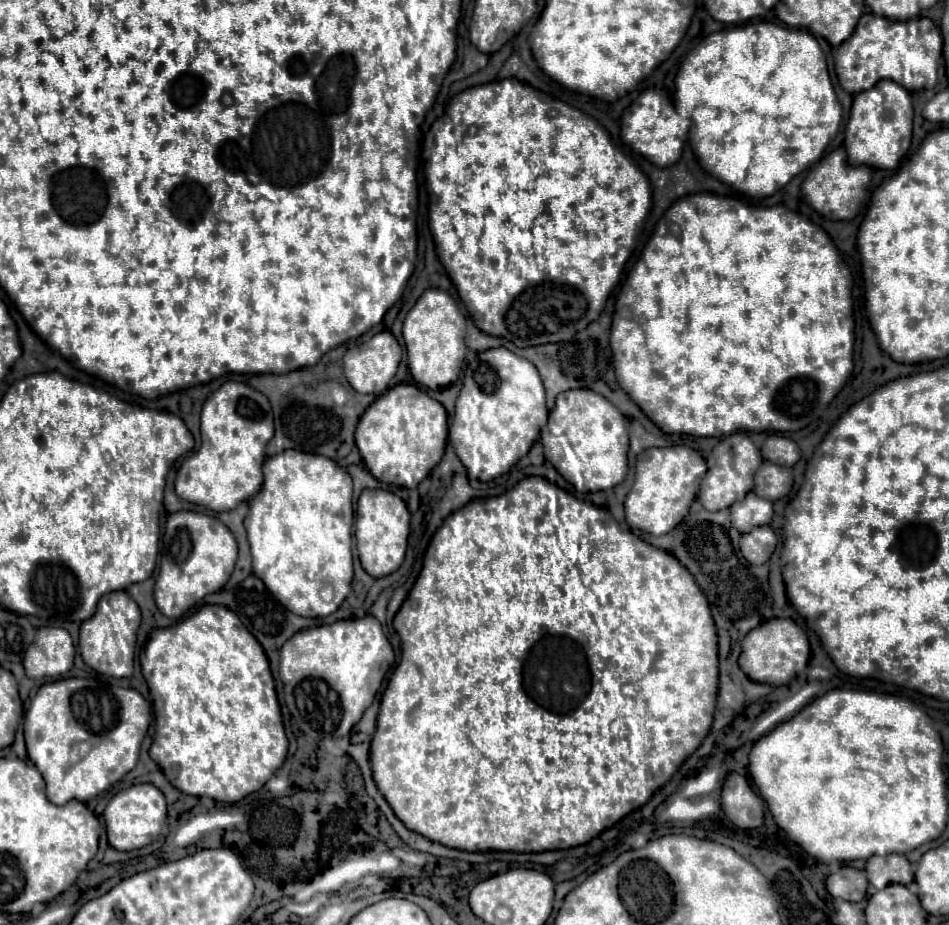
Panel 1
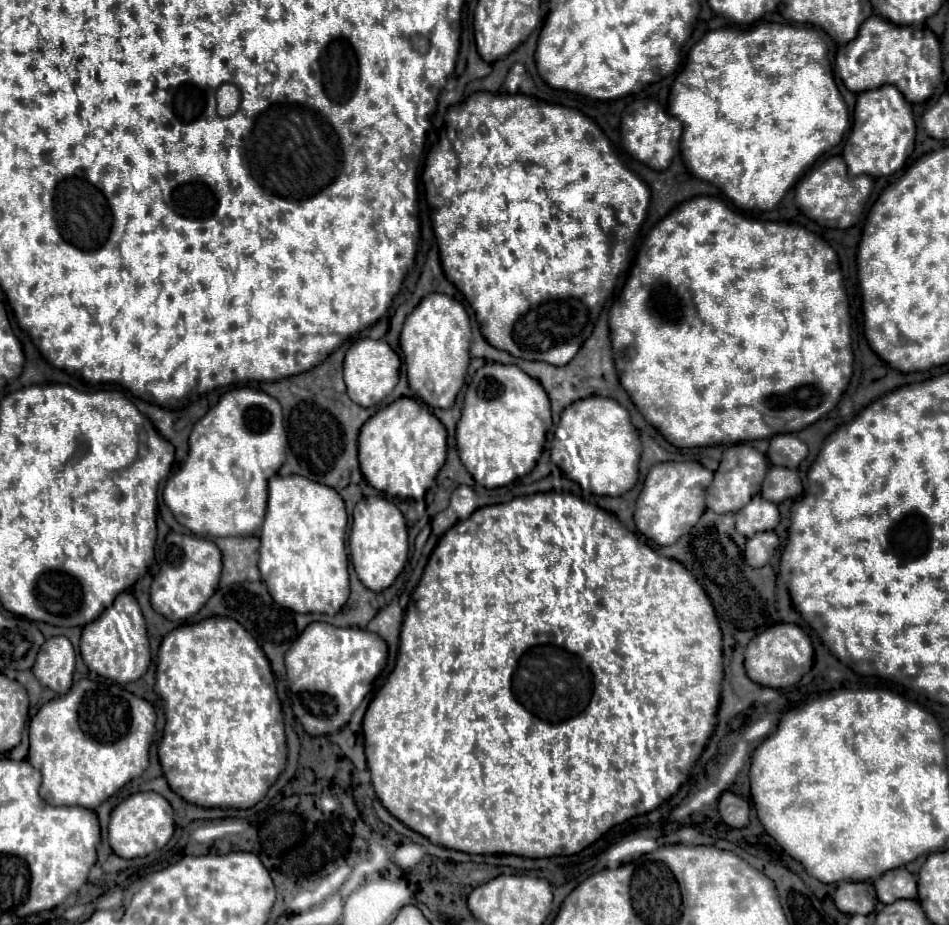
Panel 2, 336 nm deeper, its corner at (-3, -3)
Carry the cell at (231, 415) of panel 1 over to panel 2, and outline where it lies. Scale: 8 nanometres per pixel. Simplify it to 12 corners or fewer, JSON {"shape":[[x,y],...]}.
{"shape":[[275,398],[195,422],[163,500],[199,536],[251,536],[286,458]]}

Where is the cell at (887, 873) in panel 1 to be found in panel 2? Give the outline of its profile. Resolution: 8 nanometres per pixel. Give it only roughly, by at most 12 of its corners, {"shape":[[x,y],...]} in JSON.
{"shape":[[907,868],[875,880],[877,898],[891,904],[917,898],[917,880]]}

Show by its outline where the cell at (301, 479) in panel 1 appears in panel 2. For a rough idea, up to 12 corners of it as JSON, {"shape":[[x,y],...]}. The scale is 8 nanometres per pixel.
{"shape":[[269,478],[259,570],[293,612],[349,598],[343,498]]}

